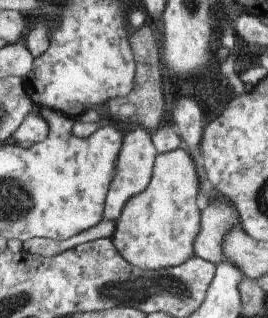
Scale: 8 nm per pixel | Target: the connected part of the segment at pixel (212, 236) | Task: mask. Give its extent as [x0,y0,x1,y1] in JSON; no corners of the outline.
[193,197,239,264]

